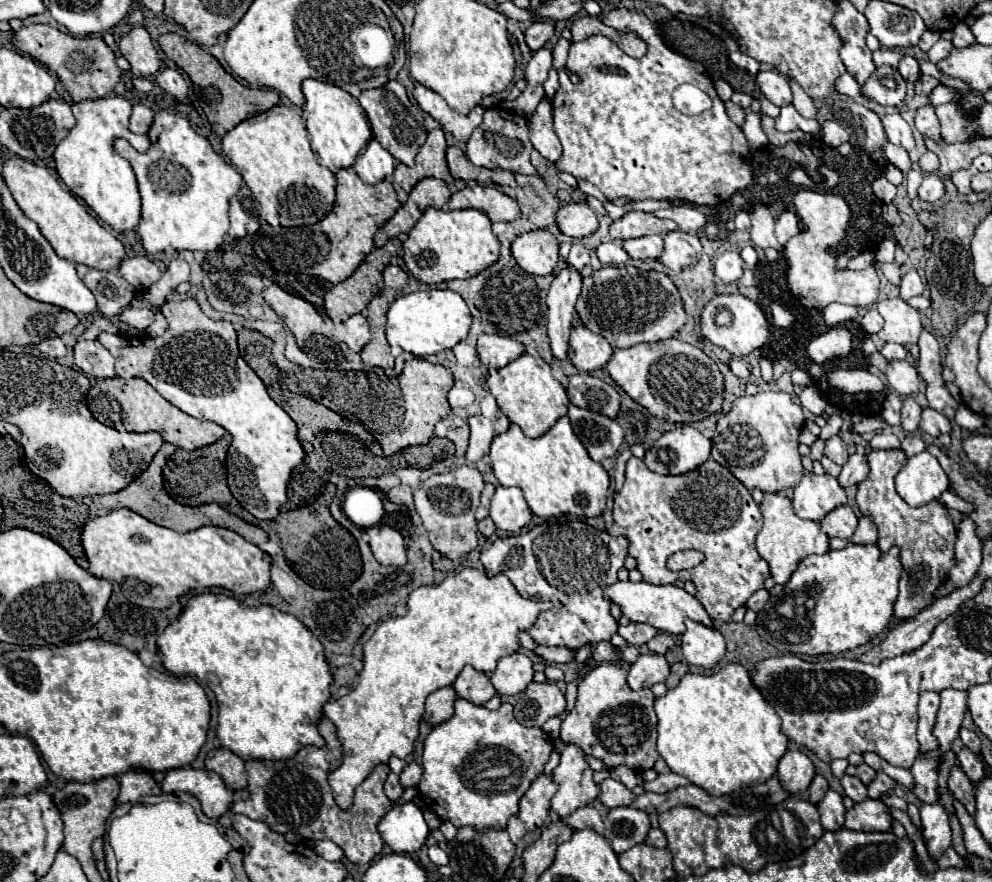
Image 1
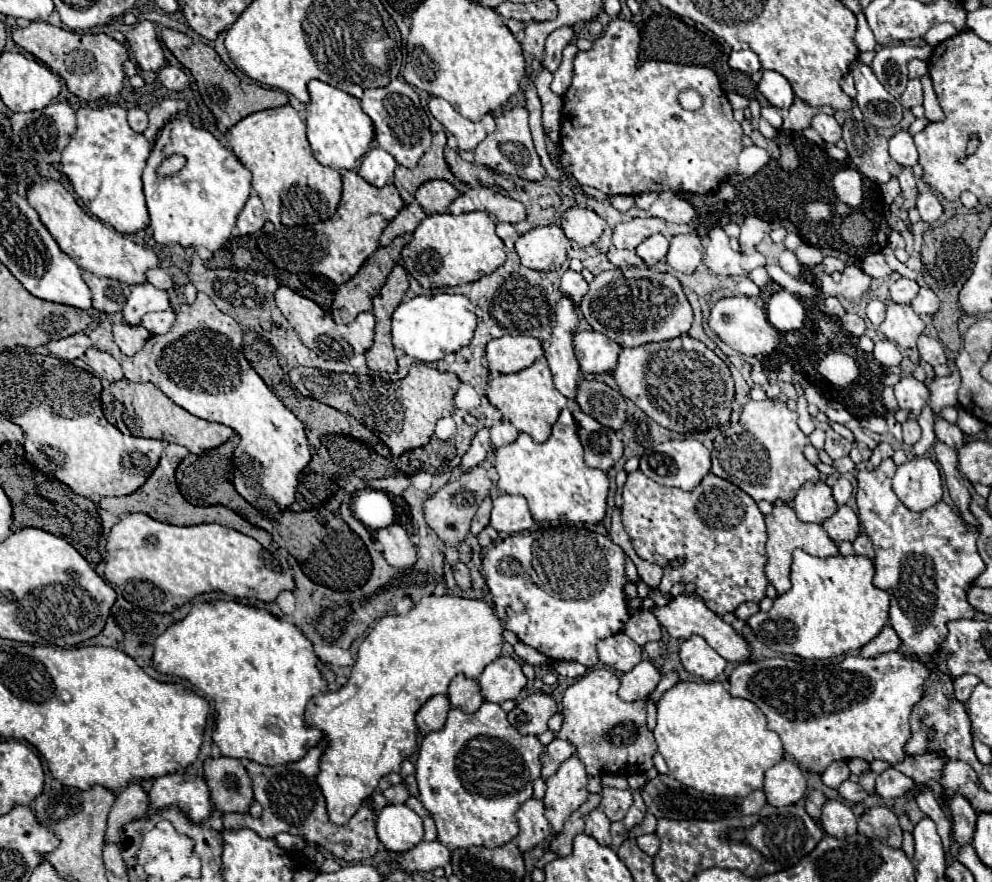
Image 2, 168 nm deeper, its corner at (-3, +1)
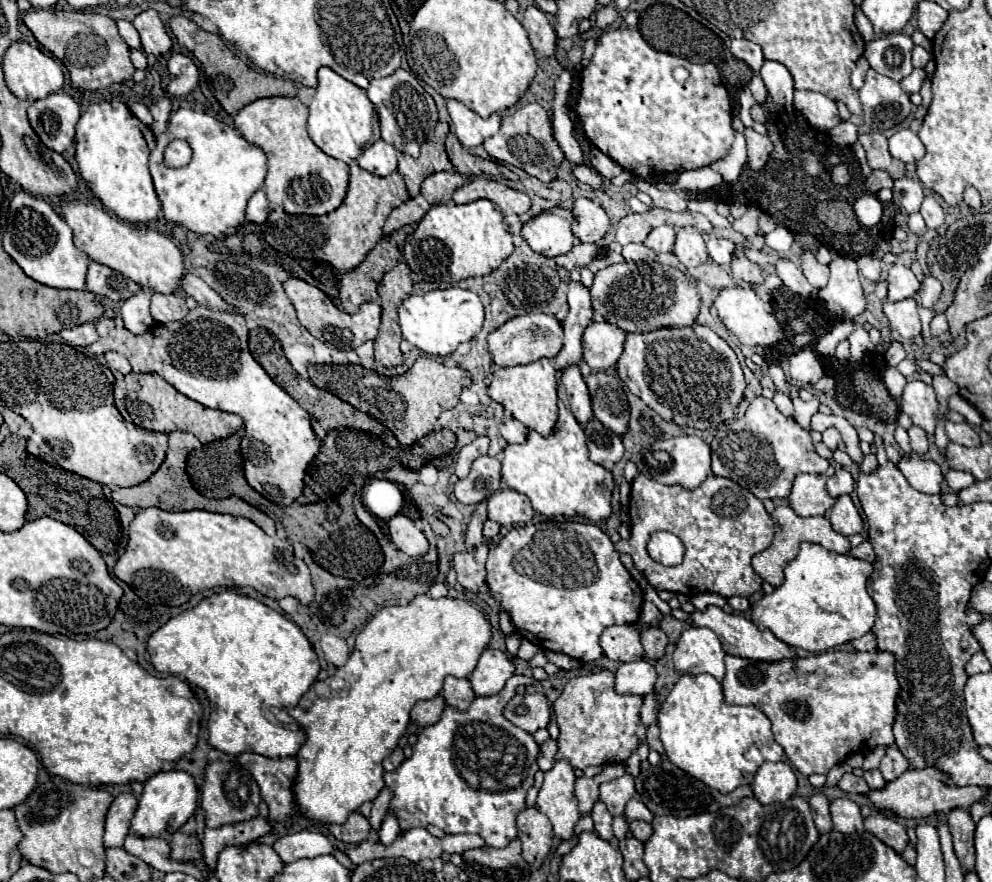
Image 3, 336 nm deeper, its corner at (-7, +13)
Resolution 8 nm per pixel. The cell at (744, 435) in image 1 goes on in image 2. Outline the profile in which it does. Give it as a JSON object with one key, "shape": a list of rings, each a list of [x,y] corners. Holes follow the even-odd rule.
{"shape":[[[764,399],[764,401],[748,401],[742,409],[740,421],[724,431],[726,441],[718,443],[718,447],[712,451],[712,473],[732,481],[742,491],[746,491],[754,501],[790,501],[794,499],[796,491],[806,481],[820,481],[818,469],[802,455],[802,449],[808,445],[808,437],[798,427],[798,413],[788,409],[784,401],[780,399]]]}

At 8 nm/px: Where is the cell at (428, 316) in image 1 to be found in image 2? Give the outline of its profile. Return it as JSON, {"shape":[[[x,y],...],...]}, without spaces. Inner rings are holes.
{"shape":[[[418,295],[396,307],[392,315],[392,343],[418,361],[438,361],[446,353],[456,353],[472,341],[476,327],[474,305],[464,295]]]}

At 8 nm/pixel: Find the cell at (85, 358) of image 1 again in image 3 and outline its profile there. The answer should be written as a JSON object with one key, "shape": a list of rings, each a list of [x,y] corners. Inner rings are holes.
{"shape":[[[106,353],[104,357],[106,357],[108,367],[112,371],[120,371],[122,375],[128,375],[132,371],[132,367],[130,367],[130,363],[128,363],[128,359],[124,355],[120,355],[120,353]]]}

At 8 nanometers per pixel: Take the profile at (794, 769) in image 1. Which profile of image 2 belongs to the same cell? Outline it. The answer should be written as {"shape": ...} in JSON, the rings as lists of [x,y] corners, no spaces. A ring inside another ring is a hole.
{"shape":[[[782,759],[766,771],[764,793],[768,803],[774,807],[784,807],[800,801],[806,793],[804,769],[792,759]]]}

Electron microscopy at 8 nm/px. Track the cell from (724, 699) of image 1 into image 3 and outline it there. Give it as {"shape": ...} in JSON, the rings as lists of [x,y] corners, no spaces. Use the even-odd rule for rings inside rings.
{"shape":[[[682,675],[658,711],[660,741],[668,759],[720,793],[750,785],[764,761],[782,761],[784,751],[774,741],[770,721],[754,705],[728,705],[720,683],[710,675]]]}

